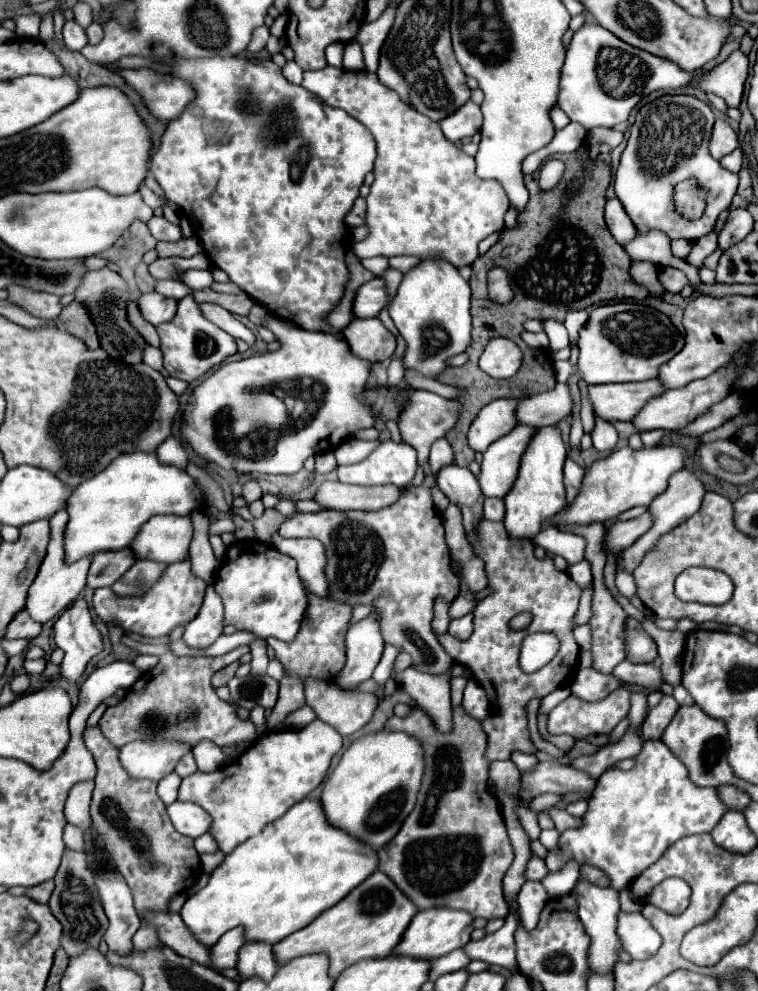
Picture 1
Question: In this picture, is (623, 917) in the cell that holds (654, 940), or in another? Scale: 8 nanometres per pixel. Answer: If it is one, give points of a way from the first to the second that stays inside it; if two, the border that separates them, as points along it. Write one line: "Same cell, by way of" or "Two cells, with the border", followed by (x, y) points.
Same cell, by way of (639, 929)

